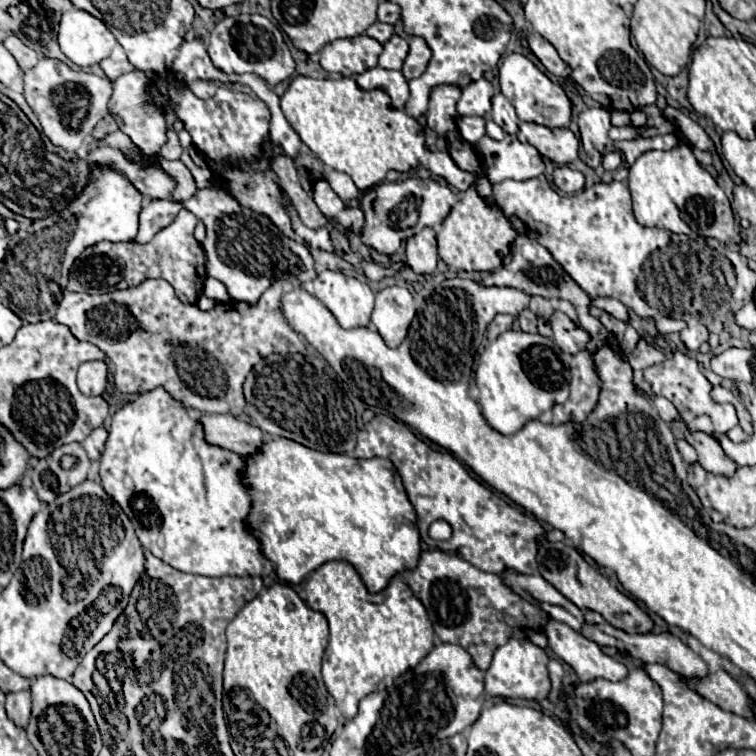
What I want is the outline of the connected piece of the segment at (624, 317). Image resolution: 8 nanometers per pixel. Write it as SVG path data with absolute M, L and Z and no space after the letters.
M595 298L593 304L605 312L609 312L611 316L615 316L617 320L621 322L629 322L629 310L619 302L619 300L613 300L613 298Z

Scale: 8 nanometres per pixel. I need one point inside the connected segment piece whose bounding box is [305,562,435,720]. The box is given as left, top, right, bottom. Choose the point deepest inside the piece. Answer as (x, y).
(372, 641)

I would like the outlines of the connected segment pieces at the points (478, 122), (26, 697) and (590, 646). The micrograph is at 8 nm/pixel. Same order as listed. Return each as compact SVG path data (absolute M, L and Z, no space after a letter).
M483 116L459 118L459 120L457 120L457 128L459 128L461 136L463 136L469 144L477 144L477 142L481 140L481 136L485 134L485 118L483 118Z
M23 690L23 692L13 692L7 694L7 716L21 728L27 728L29 724L29 716L31 716L31 692Z
M547 618L545 626L543 626L543 634L547 636L549 648L551 648L563 662L567 662L567 664L575 670L579 682L591 682L591 680L595 680L595 678L605 678L605 680L617 682L617 680L623 680L623 678L627 676L625 664L621 664L619 660L615 660L615 658L603 654L601 648L599 648L595 642L587 640L585 636L581 636L579 632L575 632L575 630L569 628L567 624L557 622L557 620L553 620L553 618Z

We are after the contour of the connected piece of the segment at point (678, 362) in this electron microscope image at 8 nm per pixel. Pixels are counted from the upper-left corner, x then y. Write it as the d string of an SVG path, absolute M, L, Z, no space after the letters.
M673 352L669 358L665 358L661 364L649 366L643 370L643 378L645 382L651 386L651 392L657 396L665 396L667 400L673 402L673 406L679 410L681 418L685 422L691 422L691 418L695 414L709 414L715 426L717 434L725 434L727 430L731 430L733 426L737 426L737 412L733 408L733 404L717 404L711 398L711 382L705 378L705 374L699 368L699 362L687 354L681 352Z

